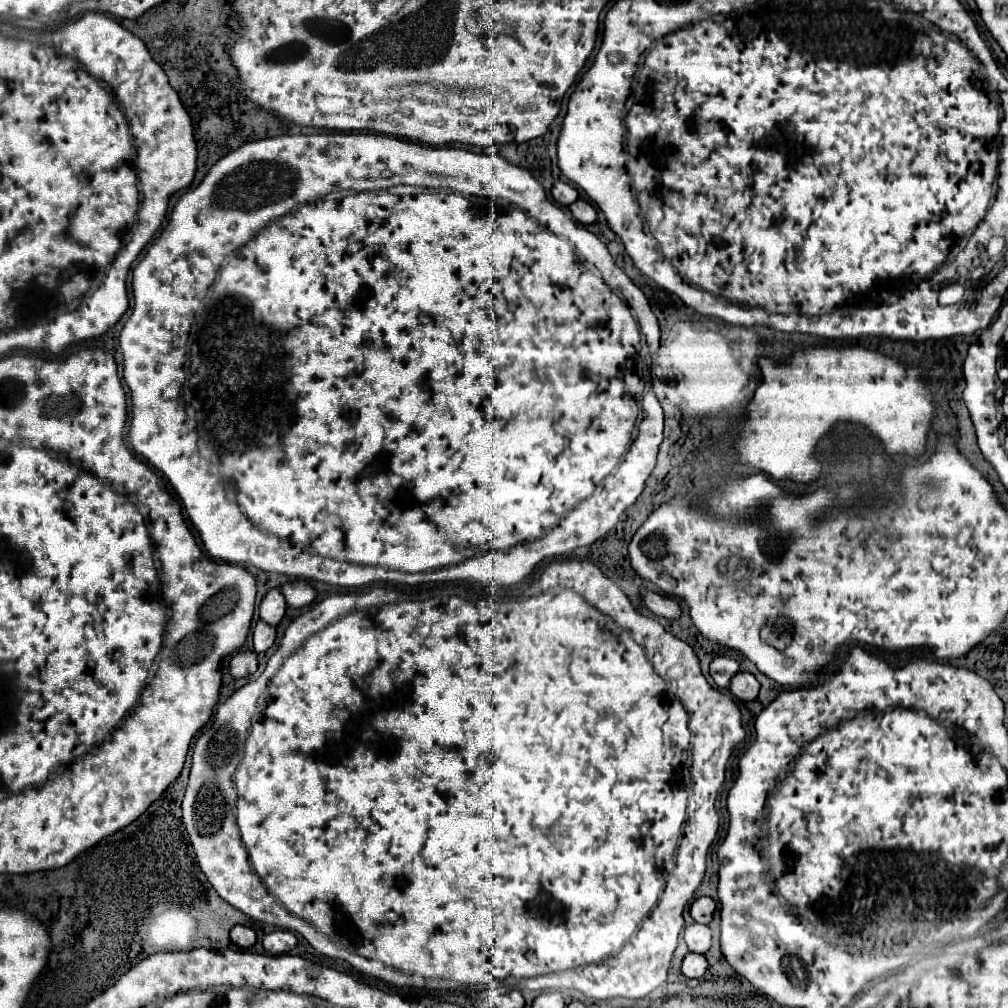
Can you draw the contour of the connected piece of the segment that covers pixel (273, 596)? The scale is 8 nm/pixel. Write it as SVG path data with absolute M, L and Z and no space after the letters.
M278 588L270 590L264 596L258 612L260 612L260 620L262 622L266 622L270 626L278 626L278 622L284 618L284 612L286 612L286 602L282 598L282 592Z

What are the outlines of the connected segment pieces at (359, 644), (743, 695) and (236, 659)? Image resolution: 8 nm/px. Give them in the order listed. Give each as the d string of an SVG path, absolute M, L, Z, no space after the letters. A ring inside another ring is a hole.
M574 558L567 560L555 559L550 561L549 564L543 569L543 571L537 577L537 581L533 582L534 596L528 597L529 594L523 594L522 590L517 590L517 584L511 587L502 587L498 585L482 586L479 583L468 582L468 581L450 581L463 586L464 595L468 596L467 588L478 586L484 592L483 595L478 596L483 597L482 600L476 600L472 602L471 600L466 600L457 595L446 596L446 598L430 598L430 600L424 600L424 602L414 602L414 600L406 600L406 602L396 602L399 599L399 593L396 591L389 591L383 588L373 588L368 592L363 593L346 593L328 596L324 598L320 604L316 604L312 610L304 612L302 616L294 618L290 622L290 626L286 628L284 632L284 638L282 638L282 644L280 648L270 656L262 676L258 676L256 680L248 682L246 686L238 688L224 704L218 704L216 708L216 718L214 718L214 732L204 732L198 736L198 740L194 742L194 750L192 750L192 768L190 768L190 780L186 784L186 794L184 794L184 800L182 800L182 822L188 830L188 836L190 836L190 842L194 846L194 852L196 852L196 860L202 868L202 872L206 874L206 878L210 880L210 884L214 886L214 890L220 894L222 900L226 900L230 906L238 908L240 912L244 912L246 916L254 918L254 920L260 920L260 922L266 922L270 926L276 926L276 928L284 928L284 930L294 930L298 934L302 934L308 944L312 948L316 948L320 954L324 956L332 956L332 958L342 958L346 962L350 962L354 968L358 968L360 972L364 974L370 974L370 976L376 976L376 978L382 978L386 982L392 982L396 986L410 986L418 988L429 988L438 990L451 990L456 984L454 982L460 982L460 984L488 984L492 980L502 980L502 978L508 978L508 976L514 976L514 978L524 978L524 980L516 980L516 989L523 990L535 990L542 991L550 989L550 992L560 992L562 998L564 998L564 1004L566 1006L575 998L581 999L586 1004L590 1002L604 1002L604 1000L632 1000L638 1002L638 1000L646 1000L650 996L658 996L658 992L668 984L668 976L670 976L670 970L672 970L672 964L674 964L674 958L680 950L680 944L682 944L682 960L680 960L680 972L681 964L686 954L686 944L683 938L685 921L684 921L684 908L688 904L688 900L692 898L692 894L696 892L696 888L702 884L702 878L704 878L704 872L706 872L706 854L708 854L708 848L710 844L714 842L716 838L716 832L718 832L718 814L714 810L714 802L716 802L716 796L718 796L718 790L724 782L724 774L726 774L726 764L732 756L732 750L744 740L746 732L742 728L742 714L740 714L740 708L738 708L737 703L726 696L724 692L712 688L706 678L702 676L702 670L700 670L700 660L698 656L694 654L694 650L682 642L680 638L672 636L670 632L666 632L654 618L648 618L648 616L642 616L640 612L636 612L628 600L628 596L610 580L606 578L598 566L594 564L591 560L577 560ZM236 790L238 790L238 824L236 824L236 814L234 814L234 806L236 806ZM316 928L324 934L330 936L330 940L340 946L336 948L330 940L322 940L322 934L316 930Z
M738 672L730 682L730 692L742 702L754 700L758 696L758 690L760 690L760 684L750 672Z
M238 652L232 656L230 660L230 674L234 678L244 678L244 676L252 676L258 668L258 660L254 652Z

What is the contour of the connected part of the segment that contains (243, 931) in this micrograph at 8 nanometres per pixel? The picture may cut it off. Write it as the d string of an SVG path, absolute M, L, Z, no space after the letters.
M234 926L230 930L230 938L240 948L252 948L256 942L256 932L250 926Z

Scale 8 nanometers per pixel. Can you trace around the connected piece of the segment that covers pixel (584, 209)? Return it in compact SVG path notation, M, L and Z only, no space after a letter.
M576 200L574 204L570 204L570 210L572 210L574 218L582 224L594 224L596 222L596 210L586 200Z

